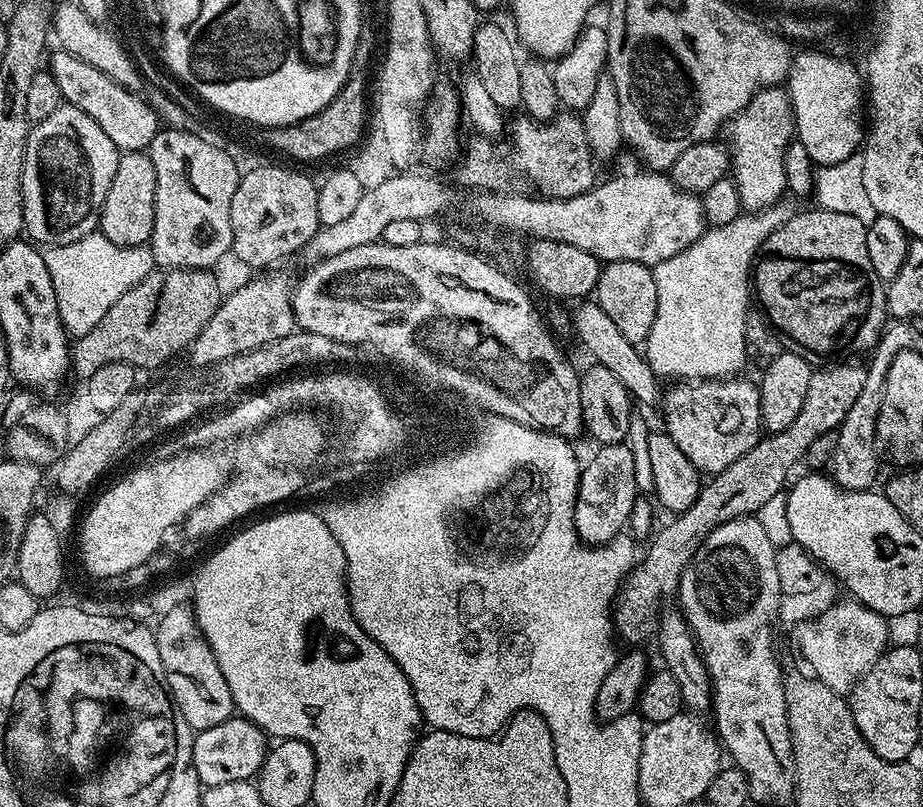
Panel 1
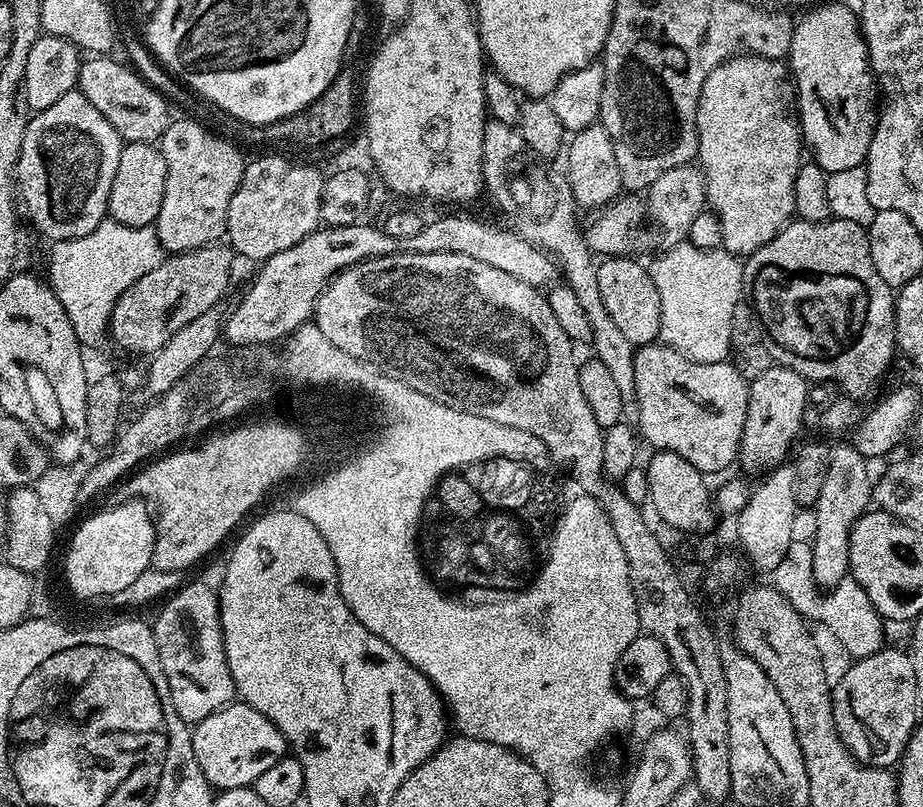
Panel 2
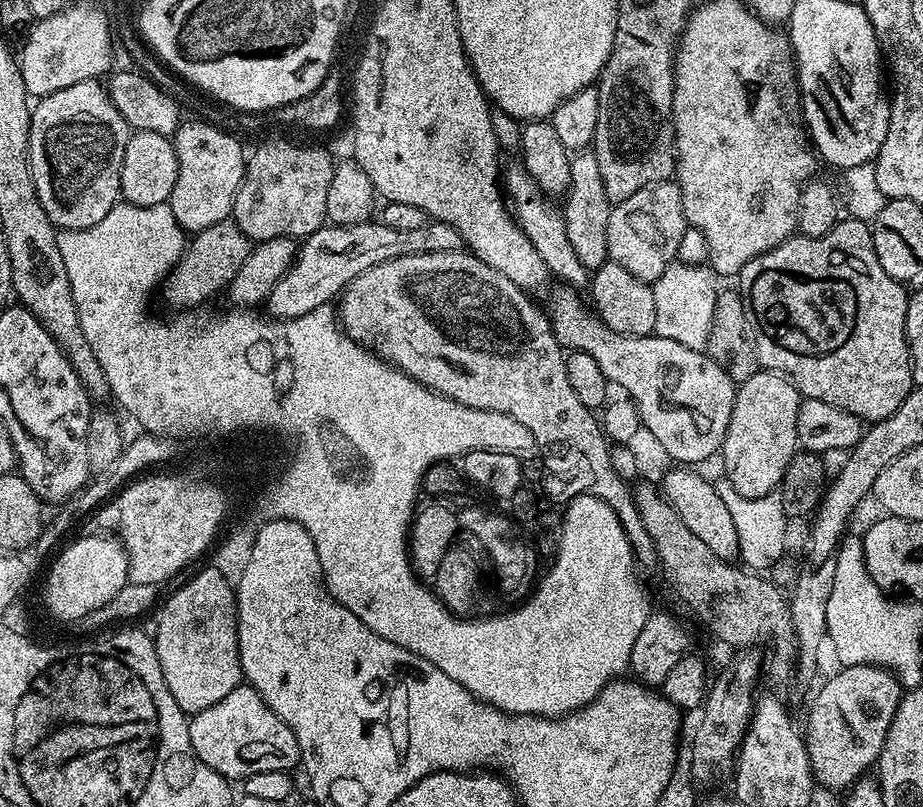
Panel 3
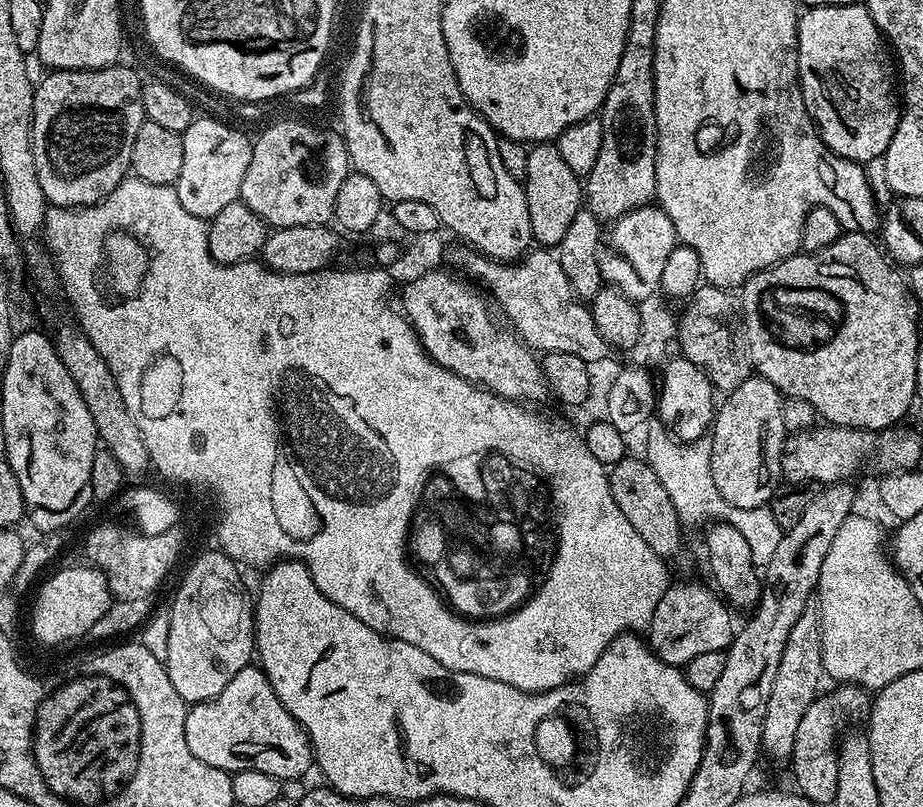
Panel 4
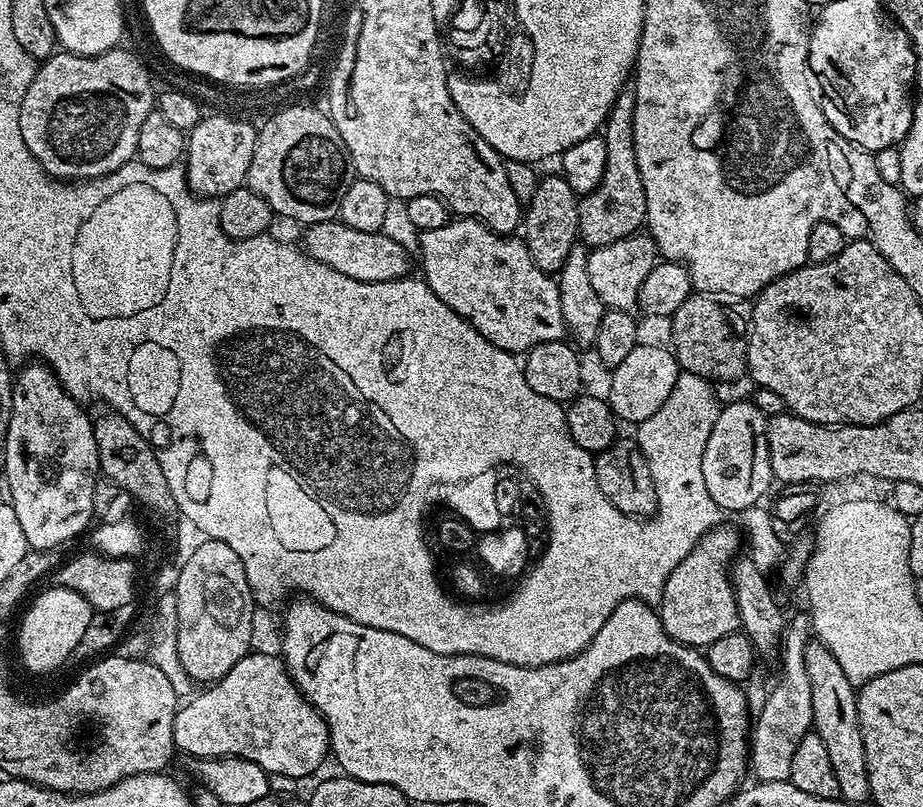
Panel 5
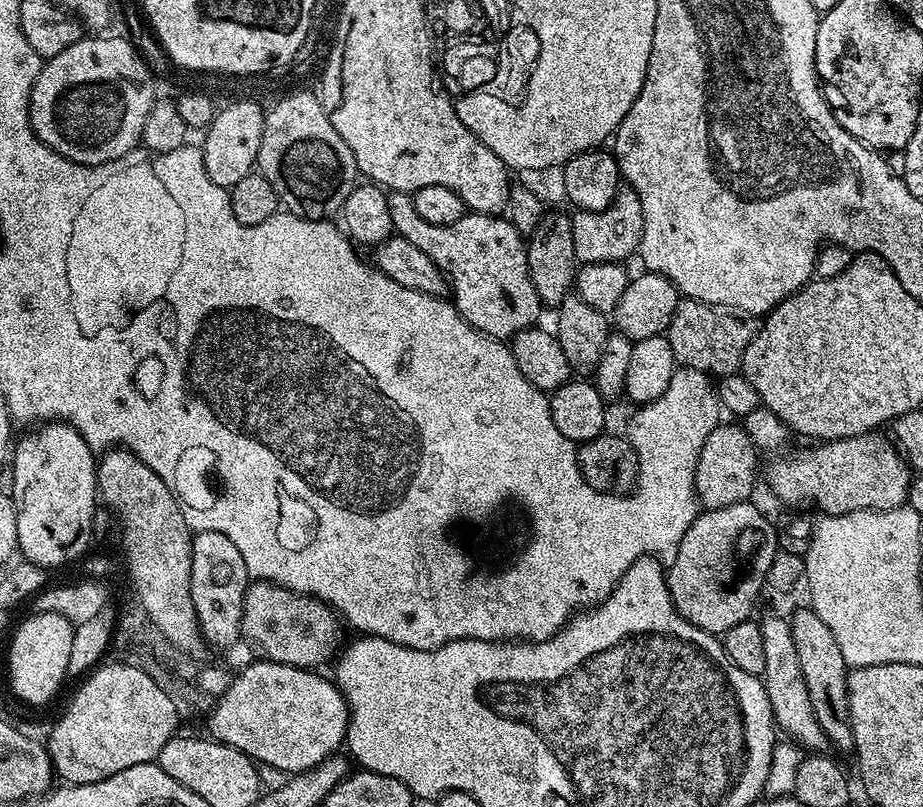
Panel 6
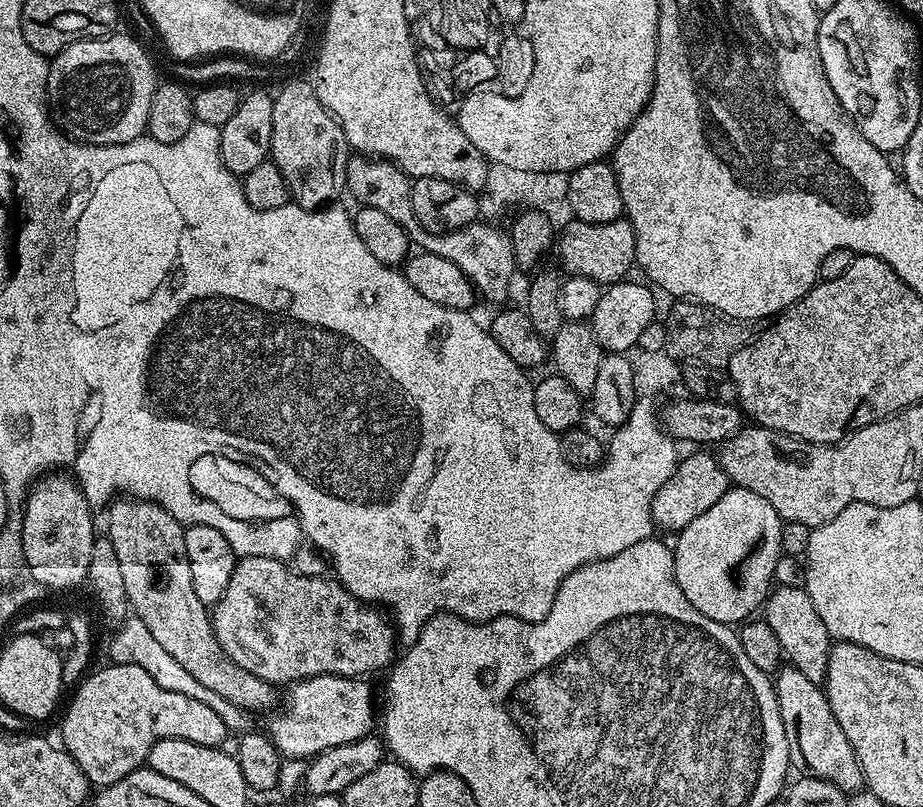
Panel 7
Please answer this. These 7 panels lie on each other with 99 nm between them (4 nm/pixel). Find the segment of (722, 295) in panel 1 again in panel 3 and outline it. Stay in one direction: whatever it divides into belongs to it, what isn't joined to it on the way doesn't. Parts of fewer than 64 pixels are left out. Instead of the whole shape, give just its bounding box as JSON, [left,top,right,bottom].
[652,262,718,349]

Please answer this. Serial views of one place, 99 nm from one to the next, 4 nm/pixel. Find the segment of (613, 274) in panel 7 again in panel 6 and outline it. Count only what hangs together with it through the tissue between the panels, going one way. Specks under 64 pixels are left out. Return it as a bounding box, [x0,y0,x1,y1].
[570,187,642,265]

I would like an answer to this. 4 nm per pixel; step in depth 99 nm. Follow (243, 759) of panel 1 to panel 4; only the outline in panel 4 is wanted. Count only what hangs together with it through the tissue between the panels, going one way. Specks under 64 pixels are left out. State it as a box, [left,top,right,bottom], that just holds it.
[186,666,314,782]

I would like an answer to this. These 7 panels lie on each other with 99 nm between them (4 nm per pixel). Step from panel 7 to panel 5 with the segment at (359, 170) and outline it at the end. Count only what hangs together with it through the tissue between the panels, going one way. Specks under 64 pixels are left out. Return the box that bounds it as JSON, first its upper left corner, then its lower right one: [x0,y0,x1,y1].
[418,218,565,354]

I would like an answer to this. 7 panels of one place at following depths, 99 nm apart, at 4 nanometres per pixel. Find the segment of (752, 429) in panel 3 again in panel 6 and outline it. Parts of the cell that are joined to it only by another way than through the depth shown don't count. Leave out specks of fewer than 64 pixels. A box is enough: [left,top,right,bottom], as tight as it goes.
[696,422,756,509]

